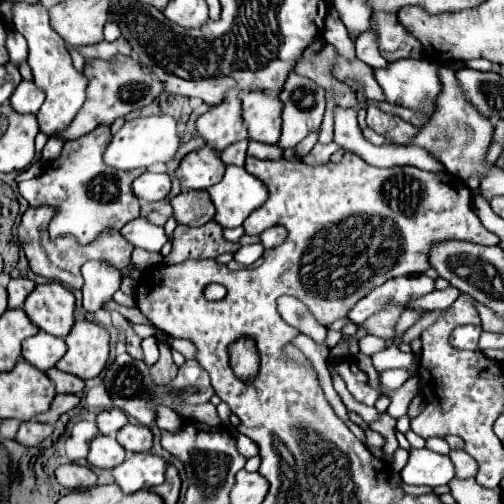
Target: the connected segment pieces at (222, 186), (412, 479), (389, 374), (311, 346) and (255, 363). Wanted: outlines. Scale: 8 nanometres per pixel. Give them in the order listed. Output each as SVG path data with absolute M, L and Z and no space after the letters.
M227 165L223 179L211 185L207 193L217 211L215 221L221 227L239 227L267 199L267 189L259 179L235 165Z
M411 449L409 453L409 463L403 467L401 477L405 483L413 485L445 485L453 479L453 463L447 455L439 455L429 449Z
M389 369L389 371L383 371L383 373L381 373L381 383L383 383L383 387L387 387L387 389L397 389L397 387L401 387L409 377L411 377L411 373L409 373L407 369Z
M299 334L295 337L293 341L291 341L291 345L297 347L305 357L311 361L318 373L318 379L325 397L333 407L335 413L345 421L349 429L351 429L353 434L361 442L365 442L364 430L350 421L347 415L348 410L333 387L332 378L327 367L329 348L318 345L310 337L304 334Z
M241 337L229 345L229 363L239 379L251 381L259 373L259 351L251 337Z

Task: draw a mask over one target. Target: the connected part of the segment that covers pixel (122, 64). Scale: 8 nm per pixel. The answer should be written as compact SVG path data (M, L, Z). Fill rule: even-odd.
M117 55L109 61L91 59L85 63L83 71L85 71L85 77L89 77L87 99L79 109L79 113L75 115L75 119L71 121L71 125L65 131L57 133L61 139L79 139L81 135L91 133L99 125L111 125L111 121L115 121L117 117L125 117L127 113L149 105L155 97L163 93L163 83L157 77L145 73L141 63L133 57Z

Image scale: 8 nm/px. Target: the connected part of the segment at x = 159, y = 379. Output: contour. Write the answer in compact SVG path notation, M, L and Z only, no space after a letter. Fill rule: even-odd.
M155 329L155 339L159 343L159 361L155 365L149 367L149 375L153 379L153 383L161 385L161 383L167 383L175 377L175 363L171 359L171 347L167 345L167 335L161 333L159 329Z

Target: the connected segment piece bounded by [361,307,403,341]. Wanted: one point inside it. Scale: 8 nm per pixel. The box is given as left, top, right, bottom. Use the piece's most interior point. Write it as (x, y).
(381, 325)

